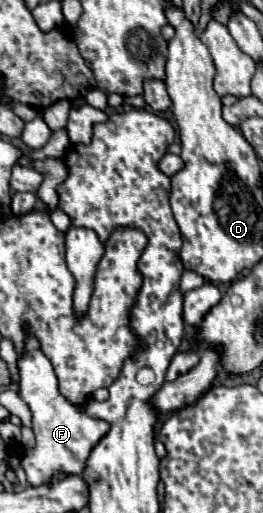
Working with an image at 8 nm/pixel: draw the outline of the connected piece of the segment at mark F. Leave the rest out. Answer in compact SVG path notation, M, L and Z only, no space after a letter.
M25 324L27 328L27 338L23 340L23 346L25 346L25 352L19 356L17 360L17 368L19 368L19 394L21 398L27 402L29 410L31 410L31 416L33 416L33 432L35 432L35 448L25 452L23 458L21 458L21 466L27 474L27 482L31 486L41 486L45 484L53 474L57 472L65 472L65 474L81 474L83 468L85 468L85 462L87 462L87 456L89 452L93 450L93 446L97 444L99 438L103 438L109 430L109 424L103 422L103 420L93 420L89 418L85 412L79 412L71 402L67 402L61 394L59 394L59 388L57 388L57 376L53 372L53 366L51 362L47 360L47 356L41 352L41 344L39 340L31 334L29 326Z

